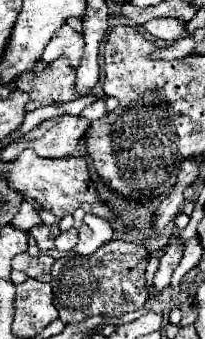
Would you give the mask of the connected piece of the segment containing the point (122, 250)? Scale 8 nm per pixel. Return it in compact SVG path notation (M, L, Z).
M116 239L100 247L100 251L92 255L92 259L80 259L76 255L56 259L50 281L56 307L78 309L80 313L84 313L84 319L102 315L104 307L114 307L114 317L126 311L142 309L148 301L148 293L144 289L144 269L148 265L148 257L150 253L144 245Z

